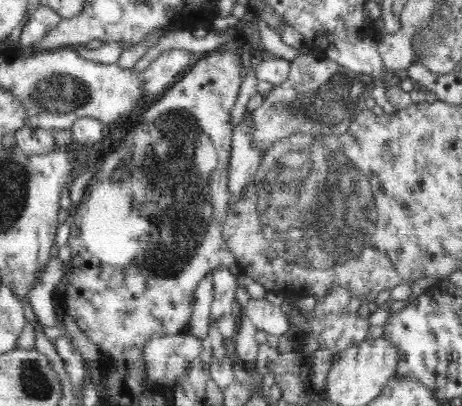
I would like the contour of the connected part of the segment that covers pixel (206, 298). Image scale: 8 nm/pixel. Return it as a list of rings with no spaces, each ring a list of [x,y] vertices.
[[[212,273],[205,275],[204,279],[200,280],[200,283],[198,283],[196,289],[193,291],[192,317],[190,317],[190,323],[188,323],[186,331],[201,340],[208,337],[213,291]]]

